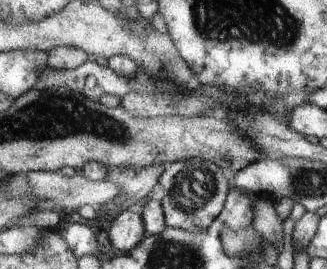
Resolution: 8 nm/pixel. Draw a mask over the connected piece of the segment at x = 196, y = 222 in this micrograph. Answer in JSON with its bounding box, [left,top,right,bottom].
[158,158,231,232]

